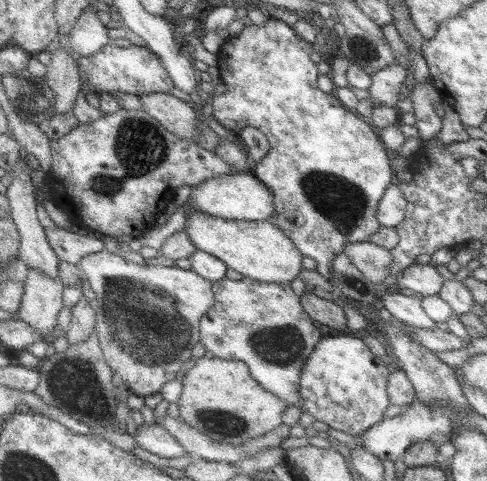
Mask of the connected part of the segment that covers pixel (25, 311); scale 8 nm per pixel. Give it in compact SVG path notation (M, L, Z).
M30 268L25 285L20 318L35 326L39 335L50 337L60 330L59 314L65 308L64 292L67 286L37 268Z

